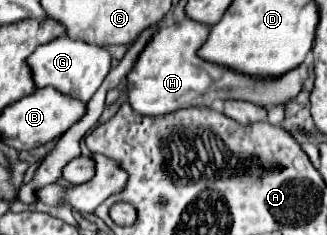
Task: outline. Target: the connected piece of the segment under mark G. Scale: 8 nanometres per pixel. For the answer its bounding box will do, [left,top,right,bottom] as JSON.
[28,36,110,102]

